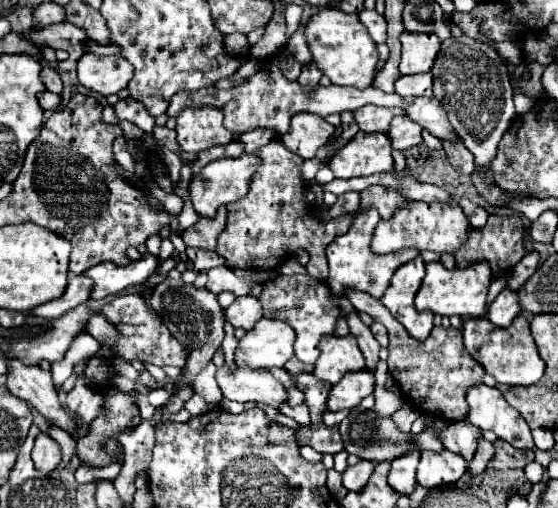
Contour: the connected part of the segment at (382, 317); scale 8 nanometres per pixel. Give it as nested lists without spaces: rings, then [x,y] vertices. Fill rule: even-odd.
[[[347,292],[349,302],[355,306],[357,312],[367,312],[375,322],[381,322],[389,332],[389,374],[395,378],[395,382],[401,386],[403,396],[409,404],[417,406],[417,410],[423,416],[439,418],[439,420],[463,420],[469,414],[469,408],[465,404],[465,392],[473,384],[481,384],[485,376],[485,368],[477,364],[465,352],[463,336],[455,328],[433,328],[429,338],[425,342],[413,340],[405,328],[387,312],[387,308],[373,296],[365,292]]]

